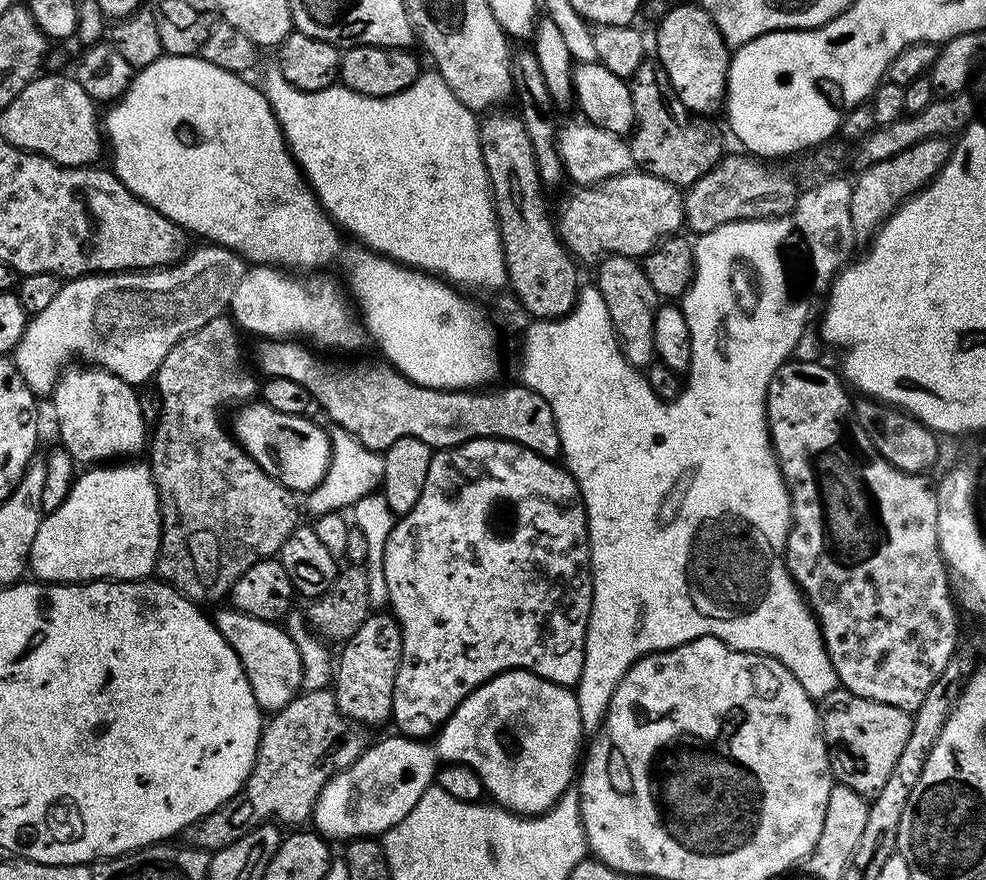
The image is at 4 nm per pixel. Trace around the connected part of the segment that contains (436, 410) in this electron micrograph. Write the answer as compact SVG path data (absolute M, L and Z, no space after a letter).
M264 338L259 341L260 344L256 348L256 364L261 377L267 378L269 376L277 376L278 378L290 378L294 382L298 382L301 386L306 386L306 390L312 395L315 407L321 408L338 427L344 432L349 432L358 443L361 444L361 449L383 454L388 451L390 446L394 446L394 442L398 442L402 438L414 438L426 442L434 450L443 450L445 448L456 448L459 444L465 444L471 440L478 438L486 438L492 436L496 440L509 440L515 444L521 444L523 448L534 450L539 456L544 456L550 461L555 461L560 456L560 439L558 438L558 426L554 418L554 410L550 406L550 402L546 402L546 398L542 398L542 394L538 394L533 388L525 386L523 383L517 382L512 384L509 388L500 388L497 392L484 392L488 390L461 390L458 388L427 388L421 384L415 384L410 378L406 378L402 373L397 372L395 368L389 366L387 363L379 362L380 364L335 364L332 360L323 360L323 355L317 354L309 345L291 338L283 340L274 340L271 338Z

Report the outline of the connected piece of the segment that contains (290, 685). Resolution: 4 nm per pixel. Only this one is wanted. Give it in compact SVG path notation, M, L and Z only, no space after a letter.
M225 606L215 609L214 623L226 638L226 642L238 654L240 665L248 676L250 686L260 708L268 714L285 708L297 696L304 683L304 667L298 654L298 646L291 635L279 623L254 618L237 608Z

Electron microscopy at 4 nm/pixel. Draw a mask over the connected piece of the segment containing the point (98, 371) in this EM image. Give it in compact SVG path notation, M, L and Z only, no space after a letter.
M69 366L60 374L60 381L56 383L55 390L52 391L50 403L52 403L52 412L56 415L56 432L60 435L59 443L72 455L73 461L80 466L100 466L105 462L115 461L117 458L132 458L135 452L145 451L146 441L150 436L150 428L144 425L144 408L140 405L140 396L133 385L127 384L122 378L118 378L114 374L110 374L105 368L97 368L95 366Z

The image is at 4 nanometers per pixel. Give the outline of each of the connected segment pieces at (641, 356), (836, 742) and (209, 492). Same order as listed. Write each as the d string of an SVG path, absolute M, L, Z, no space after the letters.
M608 254L599 261L596 272L596 288L599 299L604 301L610 314L612 329L616 332L616 341L620 343L620 352L631 362L632 367L644 370L653 363L656 346L654 344L654 318L658 307L656 291L650 286L644 265L639 259L630 256Z
M837 687L830 694L819 697L820 730L824 733L824 742L828 746L828 762L832 765L835 783L850 786L865 798L871 798L886 786L886 778L894 770L898 757L902 754L902 746L906 746L906 738L910 738L912 716L898 706L890 706L886 702L874 702L870 698L862 698L845 688Z
M231 315L210 318L206 326L199 326L173 346L154 377L154 385L160 391L160 421L156 428L154 424L150 436L152 481L160 499L160 556L155 575L197 606L215 605L220 602L215 600L223 596L225 599L234 582L254 562L273 559L298 526L297 497L261 470L258 462L236 443L229 429L220 425L220 404L227 400L248 402L258 392L257 373L244 365L240 336L241 329Z

